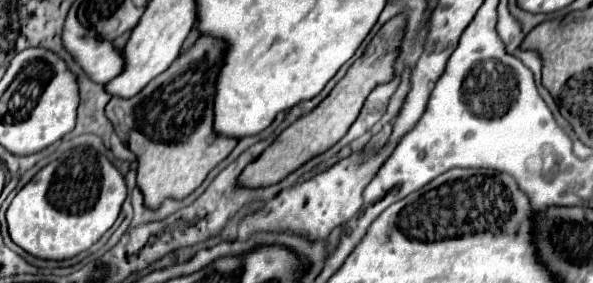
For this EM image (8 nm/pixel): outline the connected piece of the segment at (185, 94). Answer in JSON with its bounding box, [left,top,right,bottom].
[105,36,237,210]

